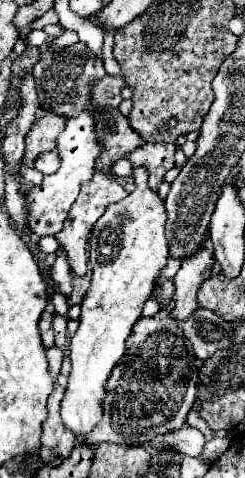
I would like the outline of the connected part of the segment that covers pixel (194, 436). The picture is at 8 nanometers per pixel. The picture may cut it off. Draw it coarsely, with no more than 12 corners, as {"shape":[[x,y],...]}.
{"shape":[[194,427],[154,437],[148,445],[156,451],[174,449],[198,457],[204,435]]}

